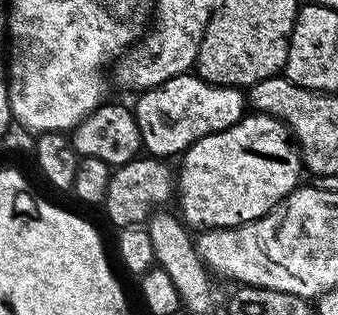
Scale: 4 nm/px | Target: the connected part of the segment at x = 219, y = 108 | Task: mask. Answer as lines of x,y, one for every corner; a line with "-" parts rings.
194,73
178,75
165,81
162,87
144,91
133,103
137,129
143,138
143,151
151,157
182,156
201,137
221,133
233,126
245,114
245,95
237,87
214,87

